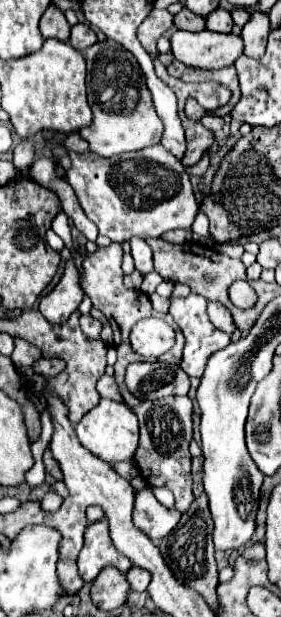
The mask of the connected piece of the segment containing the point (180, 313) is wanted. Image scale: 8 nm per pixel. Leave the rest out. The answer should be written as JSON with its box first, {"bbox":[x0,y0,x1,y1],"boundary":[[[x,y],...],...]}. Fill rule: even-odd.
{"bbox":[169,293,231,379],"boundary":[[[191,293],[191,295],[185,297],[185,299],[171,301],[169,313],[173,315],[173,319],[177,321],[177,325],[181,327],[181,331],[183,331],[183,335],[185,335],[185,341],[187,341],[187,343],[185,343],[185,349],[183,349],[183,359],[181,359],[181,365],[179,365],[179,367],[181,367],[187,375],[199,379],[199,377],[203,375],[203,369],[205,369],[205,365],[207,365],[207,359],[209,359],[215,351],[227,347],[227,345],[231,343],[231,339],[229,339],[227,333],[219,331],[219,329],[209,321],[209,315],[207,315],[207,299],[205,299],[205,297],[199,297],[199,295],[195,295],[195,293]]]}

